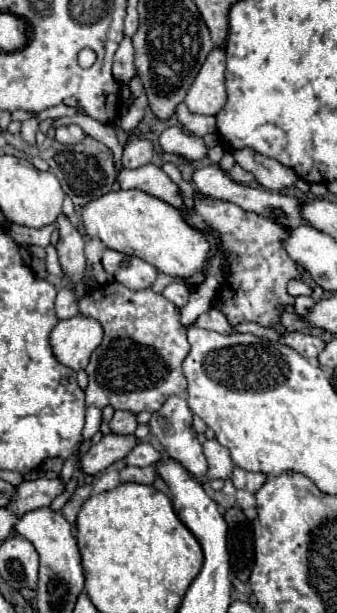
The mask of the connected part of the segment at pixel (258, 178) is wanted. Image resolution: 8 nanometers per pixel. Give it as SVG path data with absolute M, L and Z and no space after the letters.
M235 150L231 152L235 162L255 176L255 182L269 190L283 190L297 184L297 174L289 168L281 166L277 160L265 158L261 154L253 154L253 150Z

